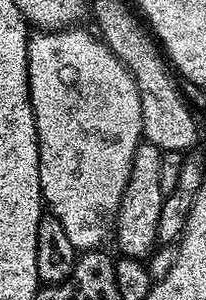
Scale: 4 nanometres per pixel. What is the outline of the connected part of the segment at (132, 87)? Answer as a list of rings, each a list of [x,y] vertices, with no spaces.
[[[64,26],[58,30],[32,31],[27,41],[27,69],[29,70],[29,98],[33,106],[33,118],[37,126],[39,173],[41,174],[43,202],[46,211],[61,222],[69,242],[73,242],[73,246],[80,253],[85,253],[102,249],[104,247],[103,243],[109,240],[112,235],[115,214],[119,211],[119,203],[125,194],[125,186],[129,182],[129,170],[133,166],[133,154],[139,143],[141,143],[143,132],[141,98],[132,72],[107,48],[107,45],[103,43],[98,35],[93,34],[93,36],[90,36],[85,29],[79,27]]]

